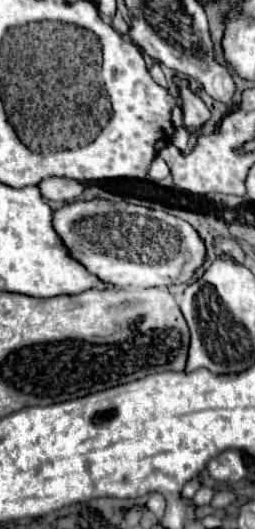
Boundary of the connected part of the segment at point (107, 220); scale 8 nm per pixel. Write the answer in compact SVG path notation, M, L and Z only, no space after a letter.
M94 198L64 204L54 210L52 228L74 260L104 284L118 288L168 288L172 284L188 282L206 256L204 240L186 220L164 210L126 202Z

